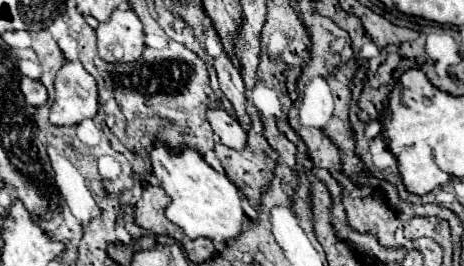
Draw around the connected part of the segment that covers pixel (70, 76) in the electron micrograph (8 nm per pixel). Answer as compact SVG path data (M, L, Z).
M65 62L55 80L51 122L57 126L73 126L85 118L95 118L97 110L99 94L95 78L79 62Z

